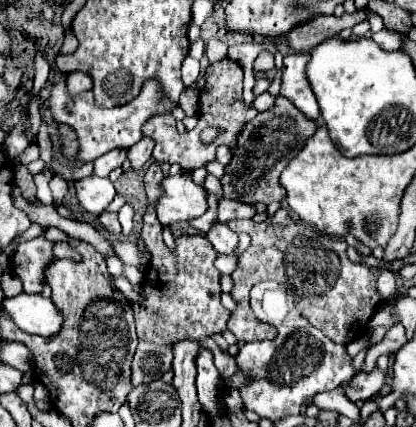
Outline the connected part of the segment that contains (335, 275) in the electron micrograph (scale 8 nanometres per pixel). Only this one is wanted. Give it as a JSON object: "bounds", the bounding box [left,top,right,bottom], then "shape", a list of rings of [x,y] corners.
{"bounds":[228,207,382,345],"shape":[[[280,207],[274,217],[268,217],[262,223],[244,219],[230,221],[228,227],[236,229],[236,233],[246,231],[252,237],[250,247],[238,257],[238,267],[232,273],[234,287],[230,295],[236,301],[236,309],[230,313],[228,329],[238,341],[274,339],[274,327],[258,321],[250,309],[250,289],[258,281],[266,279],[288,285],[296,295],[296,307],[300,307],[300,313],[334,343],[348,345],[368,331],[368,323],[378,311],[382,297],[376,289],[374,277],[368,273],[368,267],[348,259],[344,239],[328,237],[314,227],[292,219],[286,207]]]}

